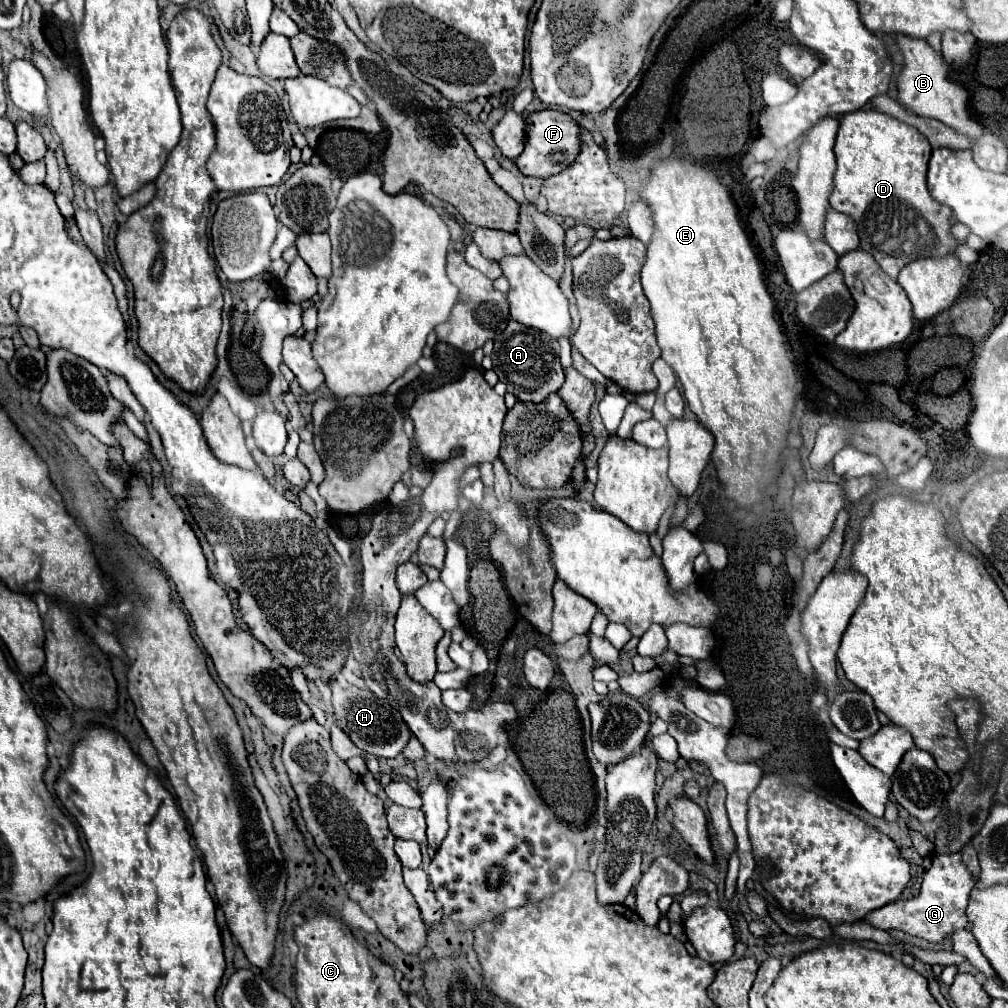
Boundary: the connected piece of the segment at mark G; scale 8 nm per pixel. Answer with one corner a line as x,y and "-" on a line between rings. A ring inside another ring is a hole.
937,854
933,856
931,868
925,872
925,882
921,886
919,896
907,902
891,902
875,912
869,912
863,920
881,930
897,928
913,936
925,938
929,942
941,942
955,928
969,928
965,908
967,908
969,892
973,890
973,886
975,882
969,876
967,868
963,866
959,854

